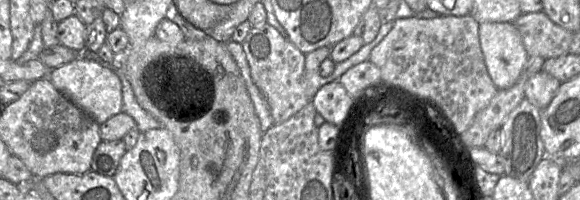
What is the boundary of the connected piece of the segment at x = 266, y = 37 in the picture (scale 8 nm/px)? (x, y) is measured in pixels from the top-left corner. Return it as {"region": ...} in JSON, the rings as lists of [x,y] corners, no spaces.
{"region":[[[273,26],[252,27],[242,42],[251,78],[266,98],[275,123],[281,123],[311,101],[305,76],[305,55],[292,42],[284,38]]]}

